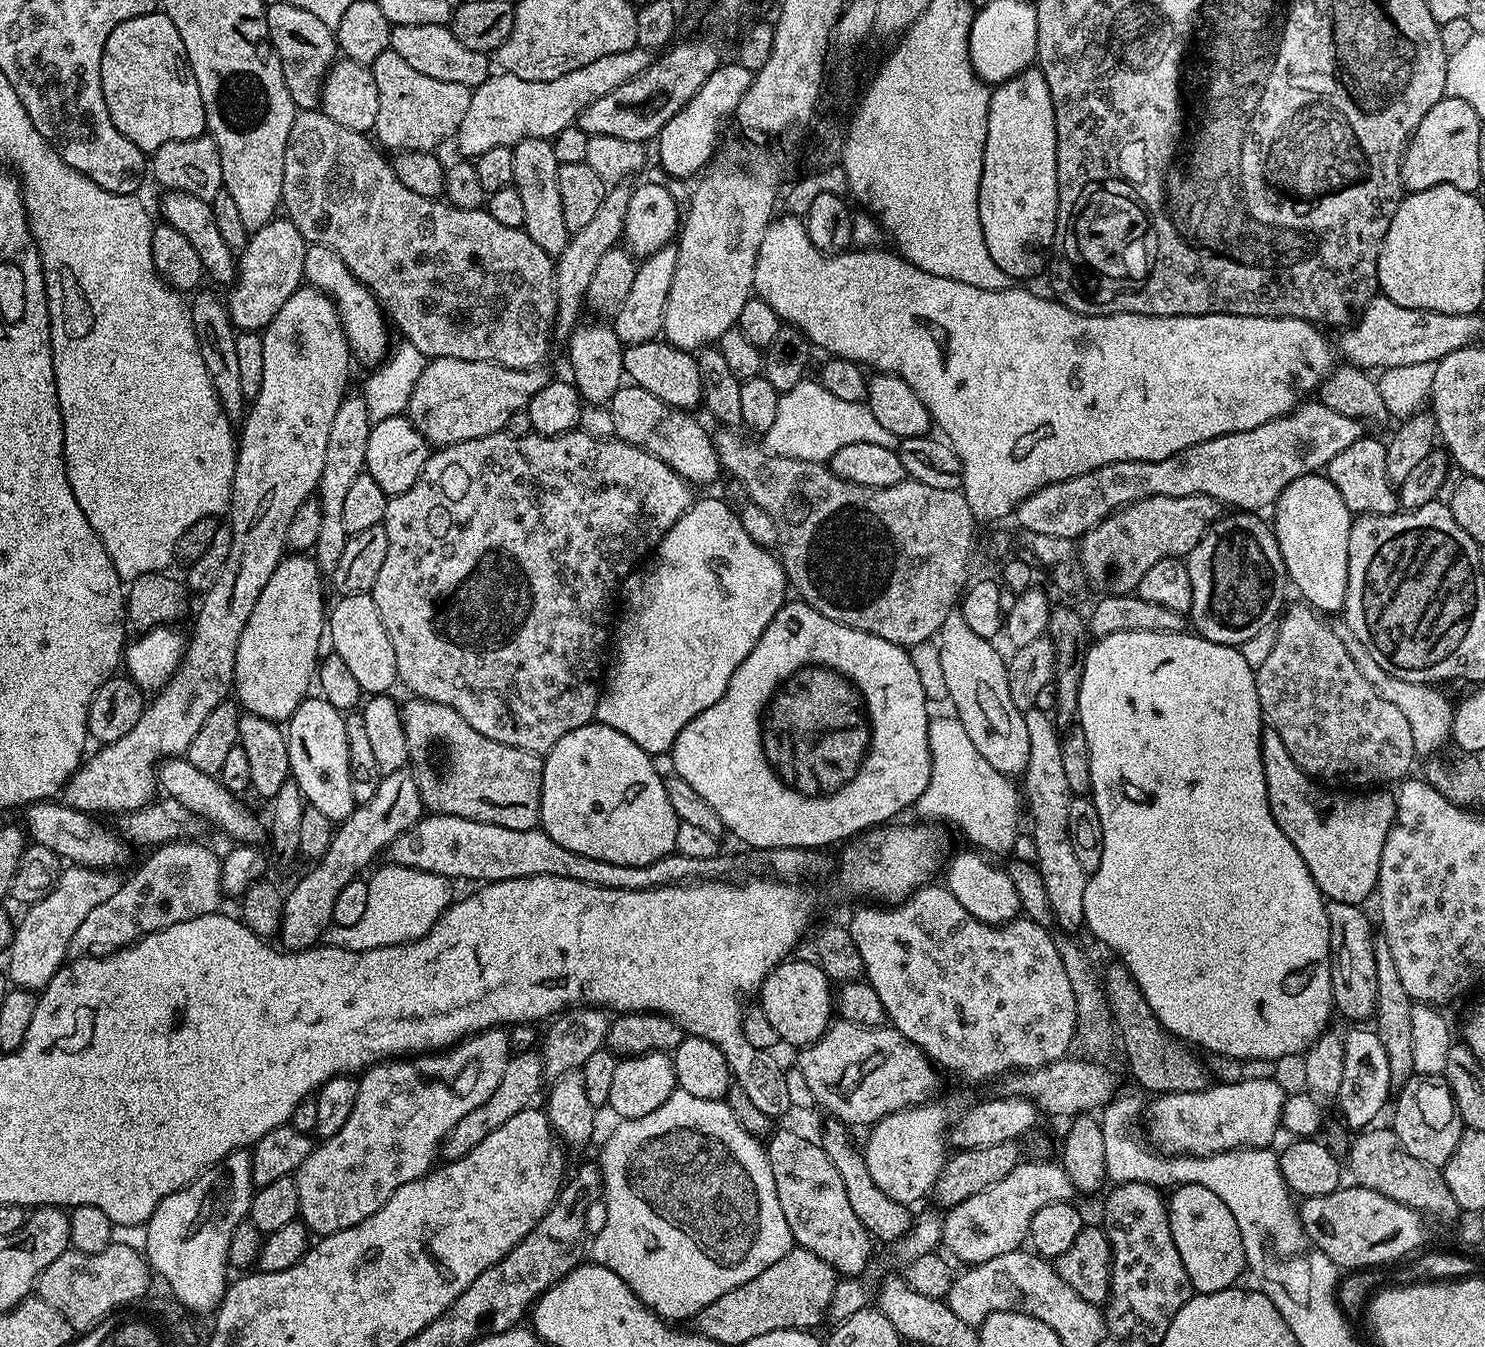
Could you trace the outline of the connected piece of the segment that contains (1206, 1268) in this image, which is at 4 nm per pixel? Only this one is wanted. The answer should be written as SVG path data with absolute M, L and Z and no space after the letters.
M1181 1184L1167 1197L1168 1205L1168 1222L1170 1224L1170 1238L1174 1240L1174 1246L1178 1248L1178 1258L1182 1260L1182 1266L1186 1270L1186 1274L1190 1278L1193 1289L1197 1293L1201 1292L1217 1292L1223 1288L1231 1288L1237 1283L1236 1280L1240 1275L1246 1272L1246 1250L1242 1250L1242 1230L1238 1230L1238 1222L1234 1222L1234 1214L1230 1214L1221 1204L1218 1194L1214 1194L1214 1190L1206 1190L1206 1186L1198 1186L1197 1184Z

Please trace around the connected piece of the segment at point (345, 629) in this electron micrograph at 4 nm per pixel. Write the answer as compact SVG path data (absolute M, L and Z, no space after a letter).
M363 592L362 594L354 594L353 596L342 596L335 601L337 604L331 605L330 611L326 616L326 636L330 641L332 639L332 645L330 645L331 651L338 654L338 658L342 658L342 662L346 662L347 668L354 674L354 679L358 682L361 693L364 694L388 694L393 690L392 687L397 687L398 677L396 675L396 659L394 658L394 646L390 646L390 634L386 634L386 626L382 626L382 618L378 614L378 606L374 606L374 598L371 594Z

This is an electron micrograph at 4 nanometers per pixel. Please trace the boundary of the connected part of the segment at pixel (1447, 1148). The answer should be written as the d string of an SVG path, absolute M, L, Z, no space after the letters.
M1413 1075L1395 1093L1394 1104L1396 1100L1396 1109L1392 1112L1392 1121L1390 1127L1396 1136L1396 1143L1406 1150L1406 1154L1418 1158L1418 1162L1426 1162L1431 1168L1443 1169L1445 1162L1454 1154L1458 1142L1462 1138L1465 1127L1462 1118L1456 1109L1456 1099L1452 1096L1452 1091L1447 1080L1440 1076L1418 1076Z

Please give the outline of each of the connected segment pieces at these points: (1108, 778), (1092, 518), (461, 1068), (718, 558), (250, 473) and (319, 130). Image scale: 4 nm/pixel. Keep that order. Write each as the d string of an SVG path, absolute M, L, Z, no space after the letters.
M1187 631L1110 634L1099 637L1084 654L1078 727L1086 734L1086 746L1090 746L1090 799L1102 822L1102 862L1098 862L1098 870L1088 877L1082 901L1083 927L1120 955L1119 963L1130 970L1150 1010L1172 1035L1197 1049L1205 1048L1208 1054L1280 1062L1283 1056L1299 1057L1307 1052L1329 1027L1328 1019L1334 1016L1328 910L1314 878L1310 878L1310 870L1306 870L1306 862L1302 862L1302 854L1282 834L1270 810L1266 774L1262 770L1262 717L1254 669L1246 664L1239 647L1215 644L1199 634L1188 635Z
M1301 402L1291 412L1270 422L1262 422L1262 426L1254 426L1254 430L1242 430L1234 434L1210 438L1192 448L1178 450L1178 454L1170 454L1170 458L1114 462L1098 470L1090 470L1086 474L1066 478L1062 482L1047 484L1027 496L1022 503L1017 504L1014 520L1021 524L1019 527L1023 531L1052 534L1055 537L1075 541L1116 509L1125 508L1135 500L1145 500L1151 496L1209 496L1219 500L1221 505L1253 514L1259 513L1261 511L1259 508L1271 509L1280 499L1282 490L1290 482L1294 482L1294 478L1302 478L1311 472L1327 469L1328 463L1334 457L1342 454L1346 446L1354 446L1354 442L1358 442L1362 435L1360 420L1340 414L1321 402L1308 403L1312 402Z
M503 1027L487 1028L453 1044L447 1050L417 1054L411 1058L389 1058L377 1062L359 1077L358 1098L338 1134L321 1139L294 1174L298 1186L299 1219L317 1237L358 1226L392 1197L406 1182L422 1180L431 1172L442 1152L442 1142L482 1102L498 1090L510 1059L508 1033Z
M697 499L660 539L651 560L645 568L629 572L622 585L622 603L614 624L616 657L612 673L603 681L595 719L626 734L643 752L657 754L667 753L682 726L726 694L734 670L742 666L746 654L754 650L774 614L786 603L790 585L777 553L754 542L742 530L737 509L724 500Z
M301 286L296 289L294 294L290 294L290 298L286 298L282 310L278 310L278 314L274 314L274 318L268 323L267 328L263 329L262 335L264 337L262 342L262 390L258 390L255 400L251 401L250 407L242 420L244 429L241 431L239 429L238 432L238 451L236 453L236 465L234 466L232 503L230 505L230 517L232 516L232 521L230 521L232 530L230 558L226 558L226 566L222 566L222 574L218 574L218 582L214 582L214 586L210 586L210 590L203 593L201 600L204 601L200 604L200 613L196 616L196 625L192 628L192 636L190 632L187 637L184 657L181 658L175 674L164 684L163 688L157 691L157 694L152 698L154 700L152 701L151 699L145 705L142 715L138 718L137 725L130 730L129 734L118 739L117 742L103 745L96 750L98 752L94 756L89 755L64 786L62 790L63 801L69 807L76 808L81 812L89 814L116 812L115 814L123 814L132 812L134 809L144 808L145 805L151 803L156 794L154 790L156 791L158 786L158 765L166 759L183 757L188 751L190 742L194 740L194 735L198 734L198 730L202 728L202 723L209 717L210 712L216 706L225 703L234 688L238 638L242 638L242 630L246 630L246 622L250 622L250 614L254 610L254 602L258 602L258 594L262 594L262 586L266 586L266 582L270 582L270 574L274 574L274 570L280 565L280 561L285 555L288 542L286 530L290 530L290 518L294 518L298 506L302 506L302 502L306 502L317 491L320 475L322 474L322 462L326 462L326 441L328 435L330 435L330 422L334 422L334 414L338 414L338 406L349 391L348 360L350 361L350 353L348 351L348 339L340 321L340 311L336 309L335 302L320 289Z
M300 110L294 118L294 126L290 126L290 134L286 142L286 166L284 167L284 198L283 211L287 219L302 234L302 238L309 245L326 246L326 250L334 250L338 258L356 279L371 290L372 295L380 301L387 319L401 332L403 339L414 346L426 358L462 358L466 362L490 362L501 364L507 368L526 368L536 370L540 363L548 356L554 341L556 326L556 274L553 257L536 245L524 233L523 228L501 226L495 218L483 208L456 208L445 203L443 199L414 194L414 190L406 190L402 182L398 182L395 167L387 160L385 153L363 132L346 130L346 126L338 126L334 118L319 110Z

